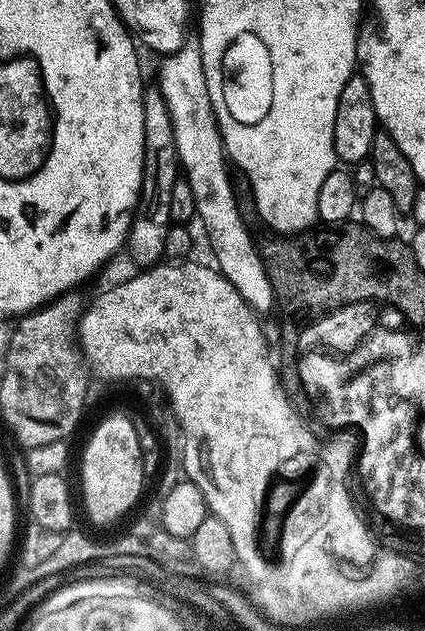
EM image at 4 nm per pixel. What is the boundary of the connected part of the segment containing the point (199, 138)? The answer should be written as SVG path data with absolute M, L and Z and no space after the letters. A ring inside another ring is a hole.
M184 41L183 46L166 55L159 66L157 87L164 97L172 121L173 140L176 142L176 156L189 188L193 188L193 200L197 200L198 225L203 225L207 242L211 245L214 265L233 288L255 311L264 316L276 305L273 288L270 286L266 265L260 254L260 247L251 239L235 190L231 187L231 174L227 171L229 159L223 148L223 138L219 134L219 124L215 120L215 109L209 100L209 88L205 80L205 68L201 60L198 41Z

